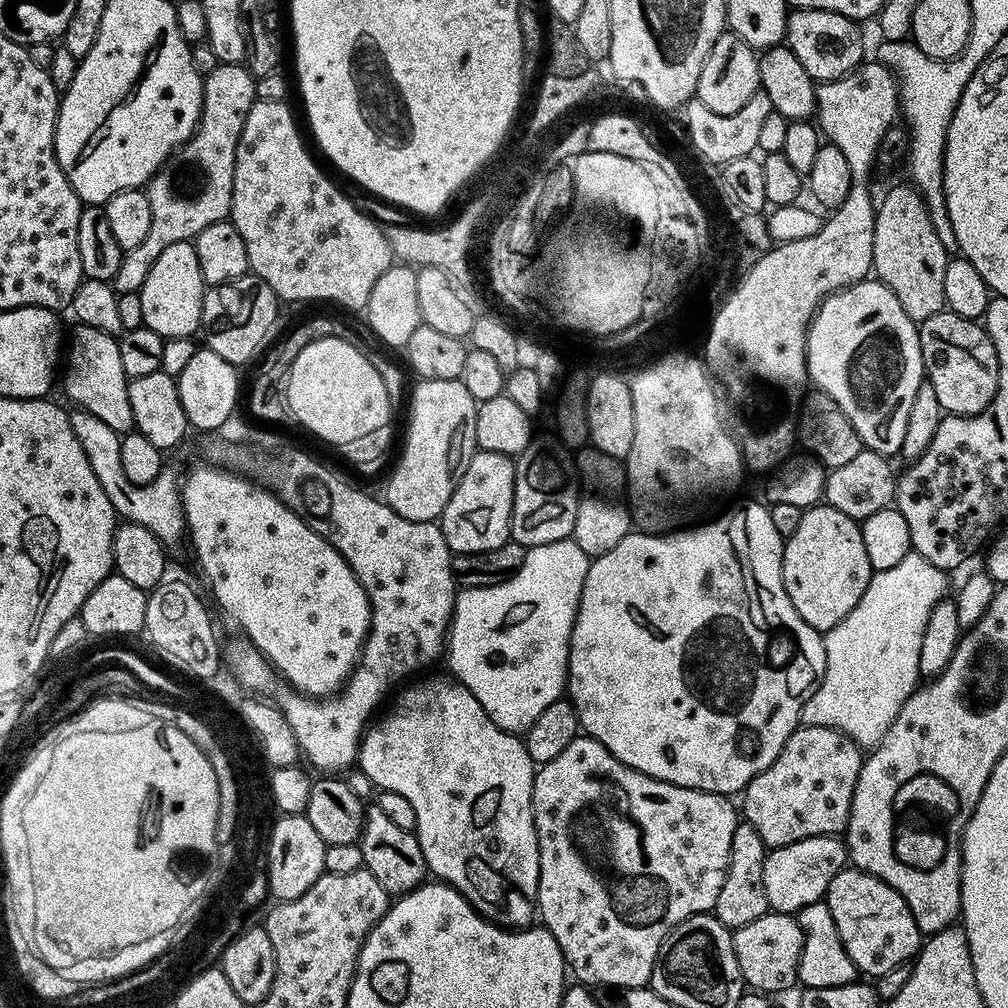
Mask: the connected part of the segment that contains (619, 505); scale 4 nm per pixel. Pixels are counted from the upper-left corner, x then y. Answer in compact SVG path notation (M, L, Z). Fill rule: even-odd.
M595 450L587 451L578 456L578 480L582 491L572 536L587 556L595 558L606 554L606 550L614 550L614 546L618 546L618 542L628 535L630 508L625 501L624 504L620 501L620 492L622 496L626 488L626 472L621 461L611 460L606 454Z

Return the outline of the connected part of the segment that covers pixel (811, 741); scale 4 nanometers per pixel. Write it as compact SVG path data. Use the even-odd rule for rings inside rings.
M801 723L786 738L786 746L743 790L744 808L742 804L743 819L754 830L758 830L758 838L767 844L769 849L788 846L800 839L814 838L815 836L836 836L843 833L848 827L850 802L854 798L854 786L858 782L860 767L864 765L862 749L838 730L830 726L810 726Z

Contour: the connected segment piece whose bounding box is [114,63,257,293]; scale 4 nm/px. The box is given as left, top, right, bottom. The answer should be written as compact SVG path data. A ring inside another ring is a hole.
M221 64L206 72L200 123L190 139L181 144L146 185L150 198L150 230L146 238L120 257L114 281L117 293L139 292L150 266L162 250L174 242L195 241L196 235L214 222L229 219L234 190L234 166L238 142L246 126L246 114L256 99L256 77L244 64Z

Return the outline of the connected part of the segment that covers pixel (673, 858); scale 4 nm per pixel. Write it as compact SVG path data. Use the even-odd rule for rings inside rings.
M577 734L574 738L574 742L570 742L570 746L566 746L566 750L562 750L562 754L558 754L558 758L554 758L550 762L546 762L536 768L536 777L534 778L534 786L532 787L532 809L534 810L534 826L536 827L536 837L538 838L540 877L538 878L538 890L534 894L534 904L538 909L539 923L547 928L550 934L554 934L554 942L558 942L558 946L562 950L565 965L570 969L571 975L573 972L573 974L580 979L579 983L581 985L597 986L596 984L605 984L606 987L617 988L617 990L645 987L652 979L654 962L658 958L658 950L662 946L666 934L670 934L670 930L674 930L674 926L678 926L686 918L708 914L715 909L716 903L718 902L718 890L722 890L722 882L726 878L728 859L730 858L730 842L734 838L734 830L738 823L738 808L737 805L735 808L735 806L731 804L732 802L733 801L729 799L729 797L720 796L716 792L703 792L697 788L683 788L677 784L671 784L665 780L656 780L652 776L642 774L638 770L626 766L618 758L614 758L614 754L610 754L610 750L606 750L606 746L602 746L602 742L598 742L592 736L585 736L583 734Z

